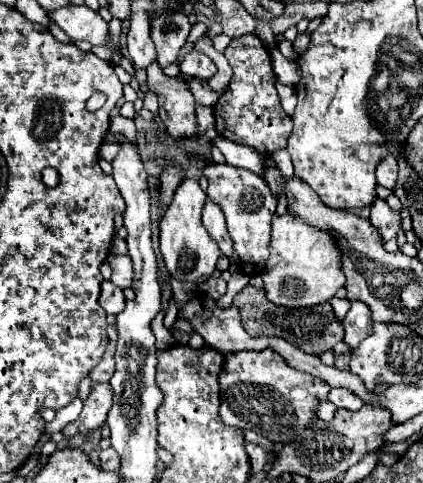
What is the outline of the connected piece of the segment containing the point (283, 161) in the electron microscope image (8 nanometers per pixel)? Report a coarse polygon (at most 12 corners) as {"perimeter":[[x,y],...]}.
{"perimeter":[[286,151],[272,155],[278,167],[282,167],[282,175],[292,175],[292,161]]}

